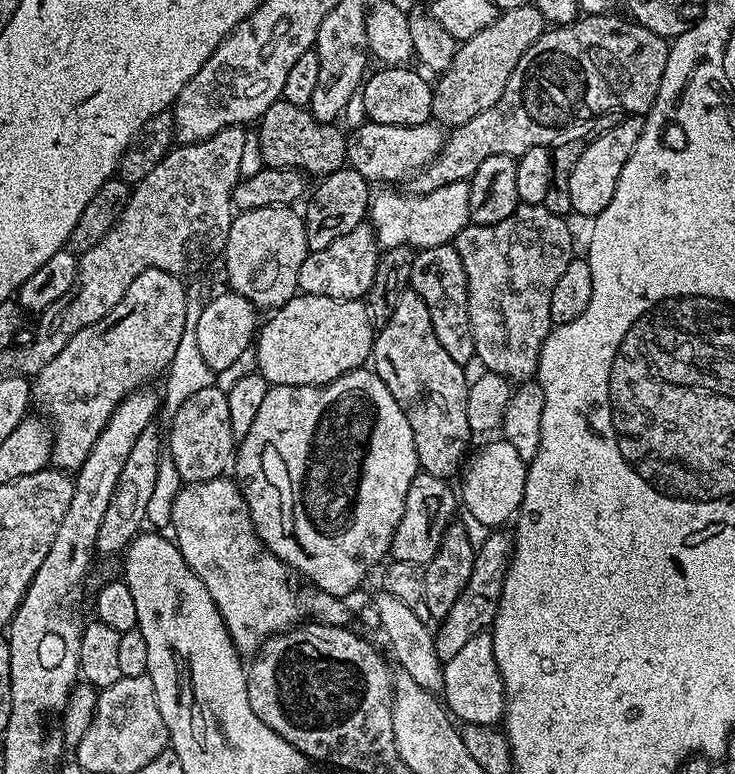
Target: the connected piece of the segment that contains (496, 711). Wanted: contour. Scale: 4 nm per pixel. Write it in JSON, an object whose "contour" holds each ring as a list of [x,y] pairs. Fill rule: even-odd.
{"contour":[[[491,631],[479,632],[454,658],[443,661],[444,686],[442,700],[449,713],[464,724],[499,725],[506,711],[504,680],[494,658],[494,642]]]}

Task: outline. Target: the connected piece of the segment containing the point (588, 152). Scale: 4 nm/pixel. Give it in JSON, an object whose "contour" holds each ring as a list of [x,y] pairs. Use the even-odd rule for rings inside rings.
{"contour":[[[628,114],[617,124],[612,124],[601,136],[596,136],[585,143],[582,150],[582,158],[568,179],[570,190],[570,202],[572,211],[578,217],[588,216],[594,218],[606,206],[610,206],[610,198],[614,198],[614,190],[618,190],[618,178],[622,174],[622,166],[626,166],[626,158],[634,154],[634,146],[638,146],[638,138],[644,129],[644,116],[640,114]]]}

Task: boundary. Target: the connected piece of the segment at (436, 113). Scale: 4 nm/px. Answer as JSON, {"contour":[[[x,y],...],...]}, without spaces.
{"contour":[[[526,2],[517,8],[503,9],[486,30],[478,30],[474,38],[463,41],[454,54],[454,62],[439,75],[432,90],[432,115],[435,123],[441,126],[455,126],[470,122],[474,114],[482,114],[482,110],[490,110],[498,98],[502,98],[502,90],[506,90],[506,82],[510,82],[510,74],[514,74],[514,66],[518,66],[518,58],[530,50],[530,46],[546,31],[544,16]]]}

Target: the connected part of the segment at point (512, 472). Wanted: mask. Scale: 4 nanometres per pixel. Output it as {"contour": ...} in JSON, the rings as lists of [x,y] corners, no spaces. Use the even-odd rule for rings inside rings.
{"contour":[[[502,438],[496,439],[469,455],[463,467],[462,490],[460,489],[460,500],[469,514],[485,528],[501,527],[519,511],[521,500],[525,492],[525,474],[527,472],[527,461],[518,455],[514,446],[506,443]]]}

